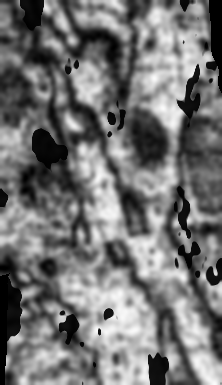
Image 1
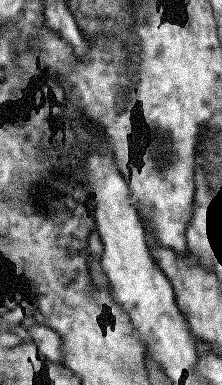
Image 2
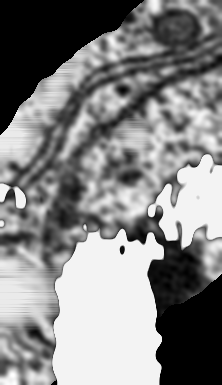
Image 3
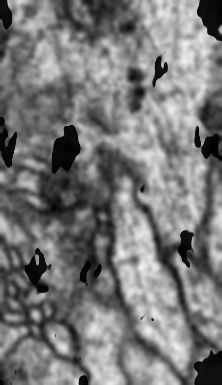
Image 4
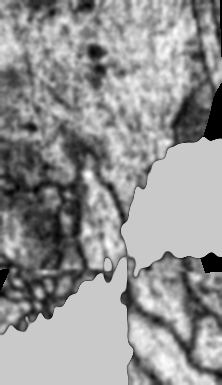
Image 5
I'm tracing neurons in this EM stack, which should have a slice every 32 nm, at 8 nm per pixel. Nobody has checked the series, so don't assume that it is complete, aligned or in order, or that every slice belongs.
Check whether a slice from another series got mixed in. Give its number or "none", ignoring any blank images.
3

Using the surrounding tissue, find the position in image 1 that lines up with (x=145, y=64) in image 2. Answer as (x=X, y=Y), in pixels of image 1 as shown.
(x=136, y=55)

